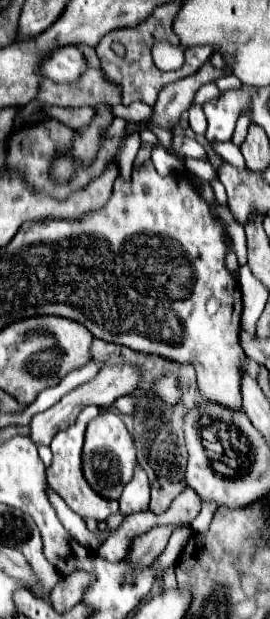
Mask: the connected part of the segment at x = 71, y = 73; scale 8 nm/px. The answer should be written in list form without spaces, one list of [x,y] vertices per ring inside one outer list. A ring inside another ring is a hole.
[[[75,45],[53,51],[41,67],[43,77],[53,79],[57,83],[75,83],[81,79],[85,71],[87,71],[87,59]]]

